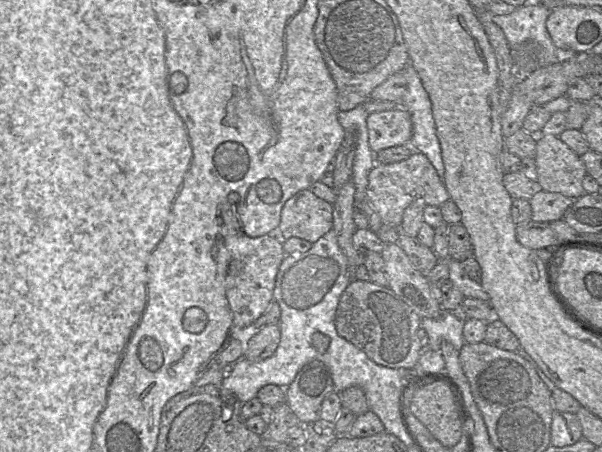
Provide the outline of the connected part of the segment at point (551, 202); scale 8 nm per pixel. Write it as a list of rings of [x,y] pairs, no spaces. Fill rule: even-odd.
[[[540,190],[529,199],[532,208],[531,220],[546,223],[560,220],[574,201],[575,199],[561,193]]]

